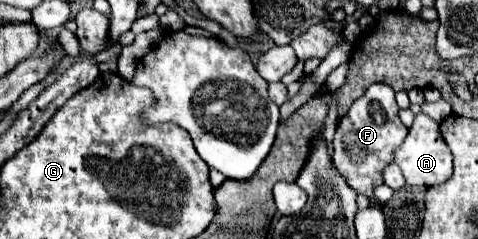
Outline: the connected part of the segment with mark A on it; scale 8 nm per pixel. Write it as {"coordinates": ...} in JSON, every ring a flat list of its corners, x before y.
{"coordinates":[[419,114,409,130,409,136,405,138,405,142,397,148,395,152,395,162,399,164,405,182,411,186,435,186,445,182,447,178,451,178,451,170,453,170,453,158,451,152,447,148,447,144,443,144,441,132,439,132,439,124,433,122,429,116]]}

